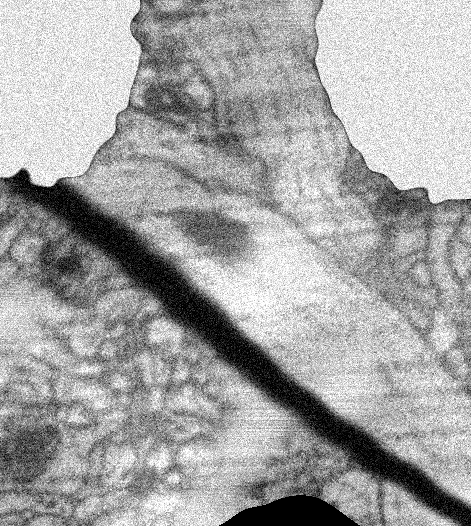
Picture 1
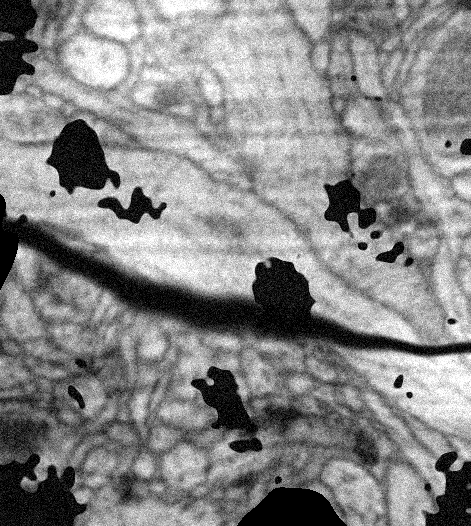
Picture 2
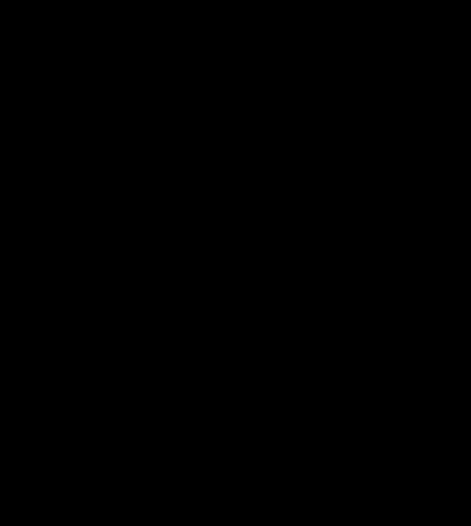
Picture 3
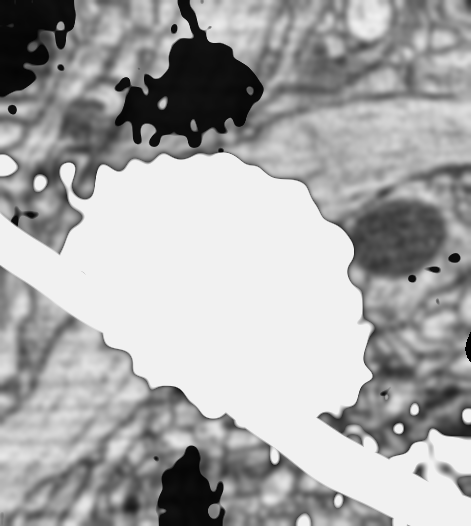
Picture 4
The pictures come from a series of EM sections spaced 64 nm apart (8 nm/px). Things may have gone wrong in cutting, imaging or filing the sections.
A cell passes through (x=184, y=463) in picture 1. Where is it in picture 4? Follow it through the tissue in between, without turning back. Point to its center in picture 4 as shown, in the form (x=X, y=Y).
(x=271, y=490)

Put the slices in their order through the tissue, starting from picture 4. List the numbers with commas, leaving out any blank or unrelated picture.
4, 2, 1

